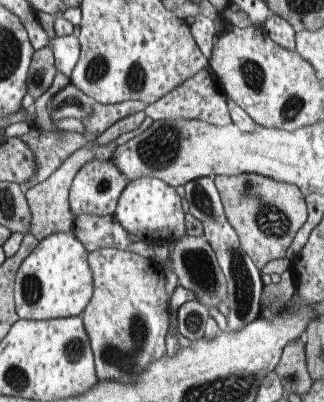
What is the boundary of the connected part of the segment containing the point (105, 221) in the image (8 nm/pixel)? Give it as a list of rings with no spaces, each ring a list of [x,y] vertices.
[[[81,214],[74,221],[73,232],[89,253],[98,248],[107,247],[134,252],[145,258],[153,258],[153,254],[155,254],[155,250],[149,243],[131,240],[124,225],[117,220],[115,215],[99,218]]]

